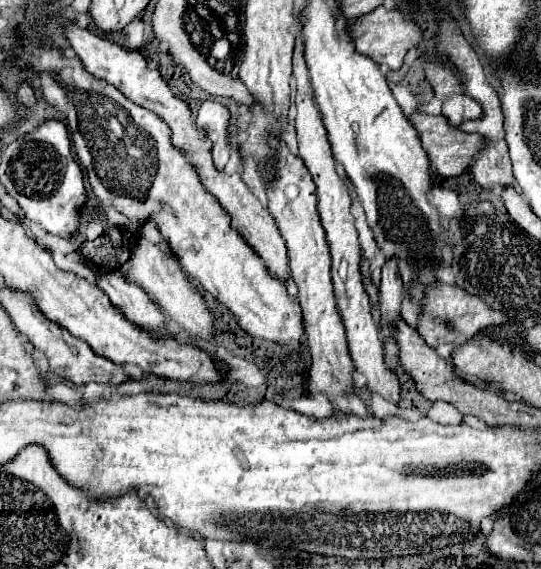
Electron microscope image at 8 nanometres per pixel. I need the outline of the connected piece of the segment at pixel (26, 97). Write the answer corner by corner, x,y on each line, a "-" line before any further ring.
21,81
17,85
17,101
25,107
35,107
37,105
37,97
35,97
35,91
33,91
29,81

